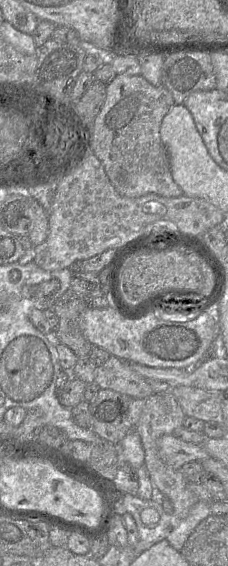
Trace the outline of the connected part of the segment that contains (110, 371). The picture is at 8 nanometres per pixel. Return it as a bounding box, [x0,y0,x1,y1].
[94,356,153,399]

